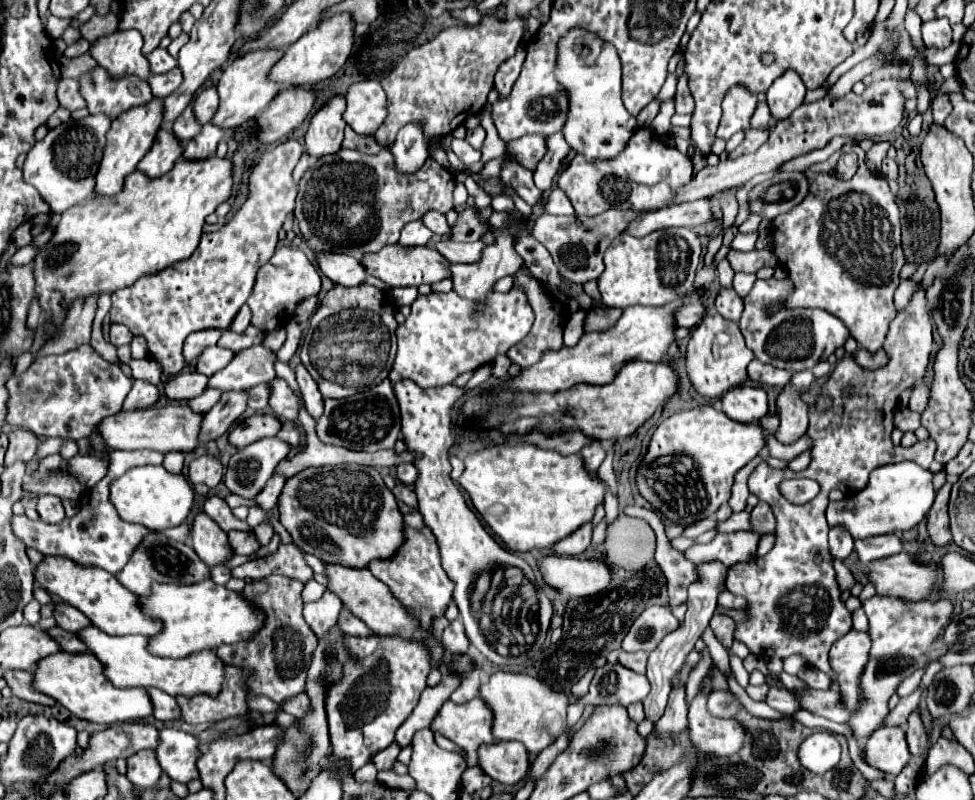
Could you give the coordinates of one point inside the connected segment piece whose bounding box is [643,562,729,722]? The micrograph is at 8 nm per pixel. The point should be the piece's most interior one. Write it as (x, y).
(666, 659)

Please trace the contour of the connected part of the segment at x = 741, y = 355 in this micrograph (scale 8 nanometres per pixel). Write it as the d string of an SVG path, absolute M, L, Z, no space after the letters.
M707 314L693 330L687 346L687 372L701 396L715 398L747 380L747 364L753 360L753 352L745 346L739 326L725 320L721 314Z

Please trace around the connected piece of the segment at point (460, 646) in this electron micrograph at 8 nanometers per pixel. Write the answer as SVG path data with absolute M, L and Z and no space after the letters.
M459 618L453 620L443 630L443 644L447 644L447 648L451 648L451 652L467 652L469 640L465 636L465 628L463 628L463 622Z

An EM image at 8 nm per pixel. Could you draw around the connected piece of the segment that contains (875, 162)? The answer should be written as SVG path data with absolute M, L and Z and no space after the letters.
M877 142L871 146L871 150L867 152L867 168L873 170L873 172L879 172L881 170L881 160L885 158L887 150L889 150L891 142Z

